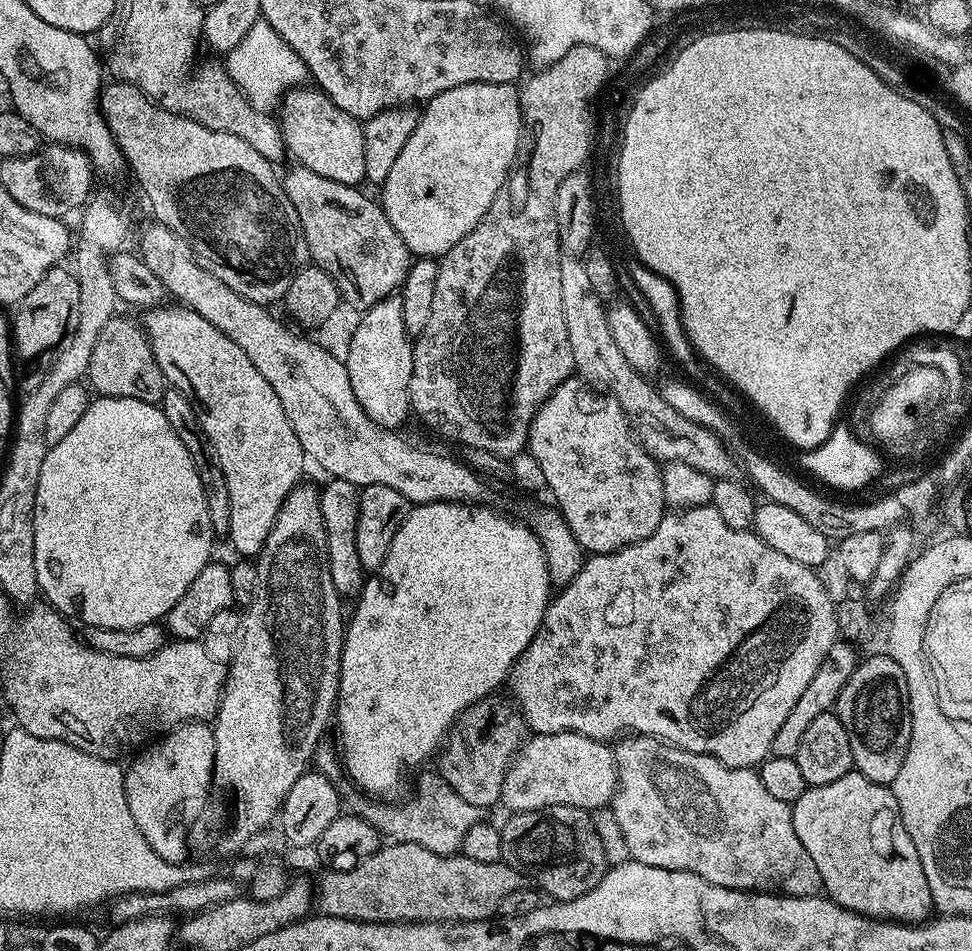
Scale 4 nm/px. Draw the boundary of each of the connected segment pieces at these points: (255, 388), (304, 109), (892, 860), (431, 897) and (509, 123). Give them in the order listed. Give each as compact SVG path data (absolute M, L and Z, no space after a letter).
M157 306L143 313L144 331L154 350L154 358L171 387L186 394L196 405L198 422L202 422L202 430L206 438L210 438L210 446L222 466L222 474L226 474L226 486L230 490L230 526L227 543L230 542L240 551L244 558L259 557L264 549L266 538L270 538L270 530L278 518L278 510L282 510L282 502L292 493L292 489L301 483L306 465L306 457L298 442L298 434L290 426L290 418L286 418L286 410L282 410L282 402L278 402L278 394L274 394L274 386L262 378L254 362L242 354L242 346L238 346L218 326L210 326L202 314L193 308L183 306Z
M315 86L292 88L285 93L278 109L280 129L284 132L284 147L296 164L322 174L334 182L359 185L366 174L364 125L346 110L338 110L327 94Z
M853 770L847 772L842 778L836 779L835 782L826 782L826 786L810 786L804 791L802 798L798 798L792 805L792 817L794 818L794 834L798 834L802 846L806 846L806 854L810 854L810 858L814 858L814 866L818 866L818 874L822 878L823 895L835 904L851 912L868 916L871 920L895 920L901 924L917 925L933 915L934 905L930 894L930 882L926 882L926 870L922 870L922 862L918 858L918 850L914 850L914 842L910 842L910 834L906 834L900 807L889 785L870 782L870 778Z
M395 842L382 846L364 860L356 860L351 866L332 871L336 872L322 877L318 882L315 881L315 907L329 916L379 924L398 924L418 920L433 922L487 920L499 913L500 903L502 898L506 898L506 894L514 894L514 890L525 887L526 884L526 876L521 869L514 868L500 860L474 862L474 858L466 858L462 854L443 856L426 850L426 846Z
M516 84L454 86L423 105L418 126L410 134L410 142L402 146L402 154L384 179L384 193L378 196L390 226L398 230L413 257L445 256L482 222L482 214L490 210L490 202L513 171L521 148Z

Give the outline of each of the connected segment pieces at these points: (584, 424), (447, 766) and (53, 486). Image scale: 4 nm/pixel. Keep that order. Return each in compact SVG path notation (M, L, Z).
M580 378L563 380L549 394L544 405L534 414L532 425L528 431L527 451L538 462L538 466L542 470L542 478L544 479L547 491L552 491L552 496L556 499L554 501L555 507L558 509L560 515L564 517L564 523L567 524L585 553L617 552L618 549L630 546L634 542L642 542L646 538L650 538L654 534L654 530L658 530L658 526L666 514L664 491L662 490L661 465L658 463L656 457L650 455L644 448L644 445L640 443L627 414L625 414L622 406L613 396L597 390L593 385Z
M491 699L480 700L469 706L463 716L449 728L438 752L440 779L462 798L466 798L466 802L481 810L487 810L491 804L500 804L502 782L512 765L512 759L516 757L530 732L519 708L515 703L505 700L500 700L497 704L492 704Z
M100 396L89 403L86 414L82 414L74 430L70 430L62 442L49 447L42 462L42 474L38 474L38 490L34 494L34 570L39 595L61 616L73 621L81 620L84 626L114 630L130 630L163 621L174 602L190 590L190 582L194 582L194 578L198 578L198 574L202 574L204 567L213 559L212 540L214 533L210 526L210 510L206 510L206 494L202 490L200 472L194 458L190 458L190 450L186 450L182 438L174 434L170 422L166 422L166 414L162 414L157 405L138 402L134 398Z

